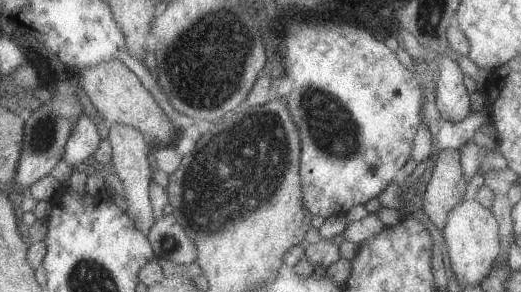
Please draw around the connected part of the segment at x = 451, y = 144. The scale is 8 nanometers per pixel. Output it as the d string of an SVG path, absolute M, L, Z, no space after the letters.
M484 106L481 114L469 113L463 120L442 121L437 137L436 149L458 150L467 142L473 141L473 135L483 123L492 122L488 116L488 109Z

